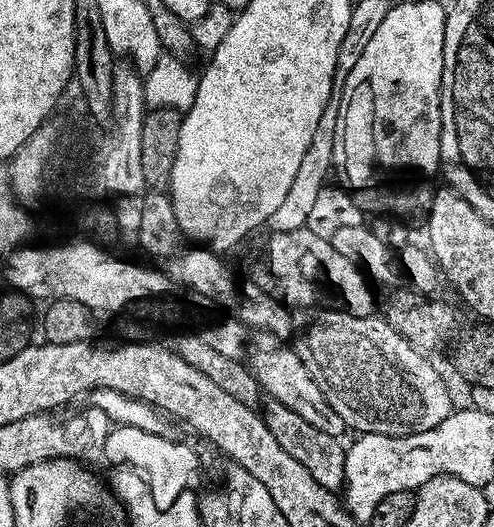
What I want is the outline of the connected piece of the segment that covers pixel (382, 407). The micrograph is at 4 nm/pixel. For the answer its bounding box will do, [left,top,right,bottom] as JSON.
[293,307,451,436]

